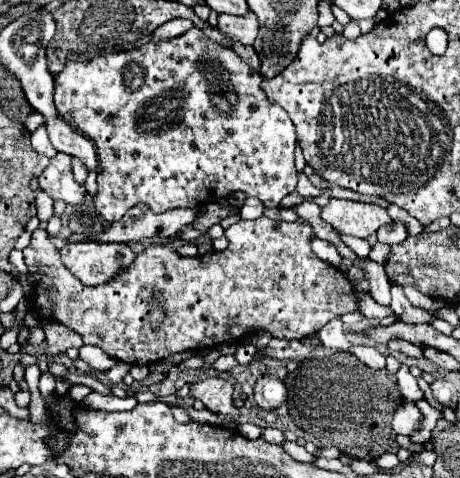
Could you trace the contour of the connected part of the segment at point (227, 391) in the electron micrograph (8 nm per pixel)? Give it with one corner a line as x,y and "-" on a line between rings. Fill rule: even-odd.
205,378
191,384
191,396
201,400
209,410
217,414
231,414
231,418
221,418
229,426
237,426
233,416
239,414
239,410
233,406
233,384
223,378

